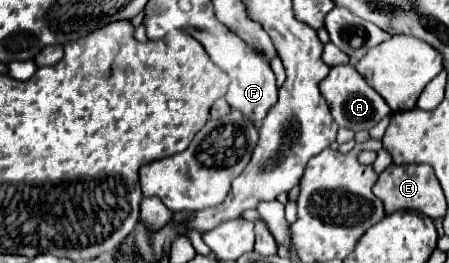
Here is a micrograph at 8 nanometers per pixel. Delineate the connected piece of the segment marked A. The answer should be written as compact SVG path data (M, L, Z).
M351 63L331 67L329 75L319 83L319 91L325 97L335 123L339 127L347 127L347 129L351 129L355 133L357 131L363 131L363 129L369 131L383 117L387 117L391 113L391 109L387 107L385 99L367 85L367 81L359 75L359 71L355 69L355 65L351 65Z

